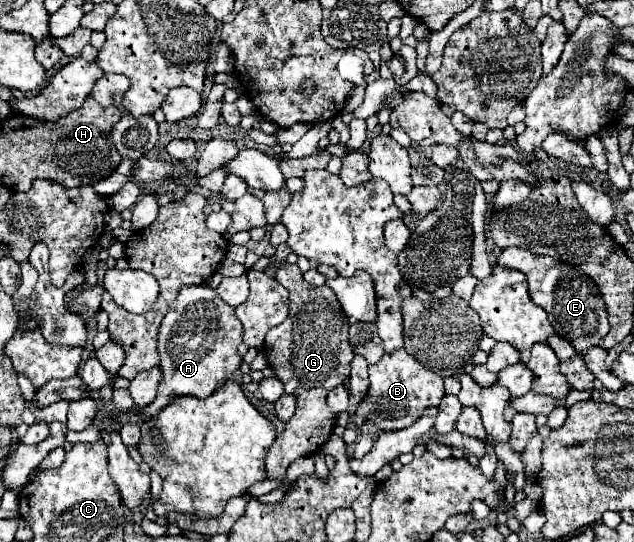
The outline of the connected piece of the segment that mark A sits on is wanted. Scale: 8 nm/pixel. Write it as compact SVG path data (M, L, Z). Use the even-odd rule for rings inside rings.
M188 285L184 287L176 301L170 303L160 331L158 331L158 355L162 379L158 385L156 399L144 409L134 409L142 413L144 419L156 417L160 409L176 397L190 395L206 399L216 391L216 387L228 379L242 363L238 355L238 343L242 341L242 323L234 315L234 307L226 305L214 289L208 285Z

